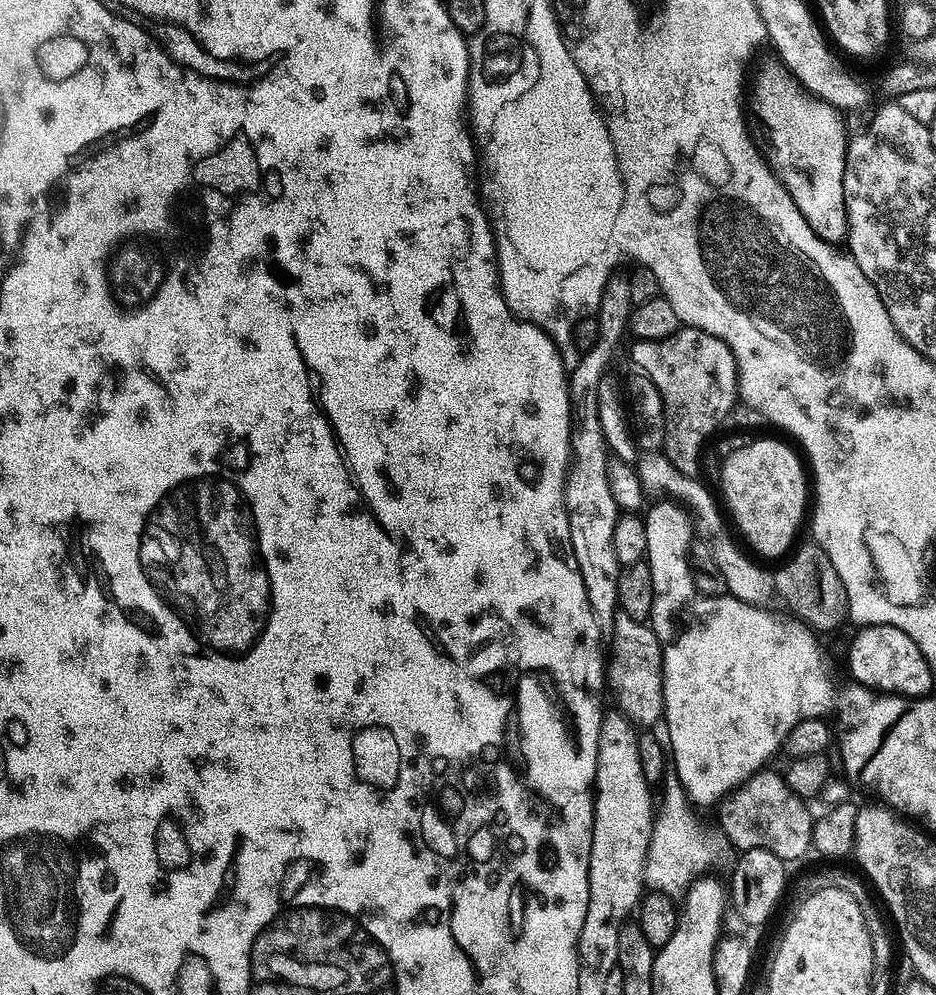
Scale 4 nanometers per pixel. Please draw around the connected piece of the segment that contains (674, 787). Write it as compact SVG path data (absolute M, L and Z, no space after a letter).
M675 774L665 775L662 787L664 797L661 800L659 797L658 800L658 811L652 822L650 846L644 859L644 882L651 891L680 898L688 892L693 883L710 873L708 871L715 866L720 848L716 845L717 833L712 833L700 821L700 816L696 813L699 811L685 794L679 778Z

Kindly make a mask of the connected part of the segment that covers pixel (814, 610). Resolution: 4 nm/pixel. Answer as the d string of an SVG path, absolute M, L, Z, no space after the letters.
M815 542L807 543L801 543L783 561L785 564L780 569L775 569L774 592L777 597L781 596L788 603L788 608L792 611L789 613L795 619L807 624L817 633L825 634L824 632L832 632L835 628L842 627L848 620L846 586L842 586L842 578L838 578L834 562L826 558L826 550L819 548Z

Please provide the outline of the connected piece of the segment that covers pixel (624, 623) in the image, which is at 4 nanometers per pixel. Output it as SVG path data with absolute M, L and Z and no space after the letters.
M617 611L614 622L612 623L612 631L610 633L612 639L612 652L606 656L606 688L616 699L615 707L624 715L627 720L631 720L637 729L648 730L652 724L660 724L664 714L664 650L660 639L652 633L651 627L643 620L635 620L630 618L630 614Z

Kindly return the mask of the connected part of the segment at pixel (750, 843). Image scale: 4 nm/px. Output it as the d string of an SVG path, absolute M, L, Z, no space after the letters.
M761 770L753 774L749 780L745 780L743 784L739 787L733 788L726 796L719 801L718 809L720 808L720 828L719 831L722 833L724 831L724 836L729 840L730 843L736 847L736 850L740 852L749 852L755 848L761 848L762 850L770 850L770 854L774 854L778 859L791 862L791 860L796 860L799 856L809 855L811 846L812 846L812 821L814 819L814 812L811 812L808 809L809 805L805 801L801 800L798 794L794 794L794 790L790 790L790 786L784 780L783 776L780 776L778 773L772 773L767 770Z

